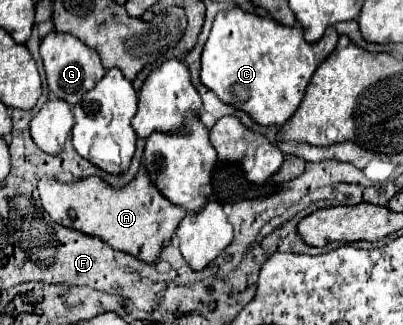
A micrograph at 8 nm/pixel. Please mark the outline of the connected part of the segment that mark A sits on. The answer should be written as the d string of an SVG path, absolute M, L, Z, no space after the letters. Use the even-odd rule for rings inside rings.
M140 169L136 179L124 189L112 189L98 177L88 177L70 185L62 185L54 179L40 179L38 183L40 201L46 213L60 225L76 229L84 235L98 237L116 251L132 253L144 263L154 263L166 243L172 241L180 221L188 211L172 205L148 179L146 171Z

